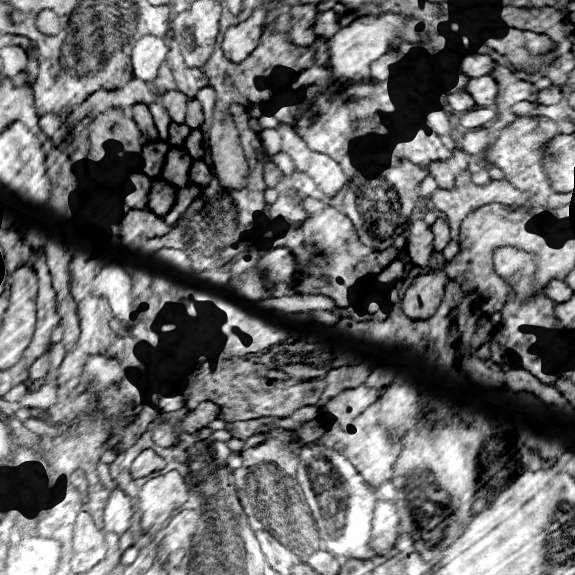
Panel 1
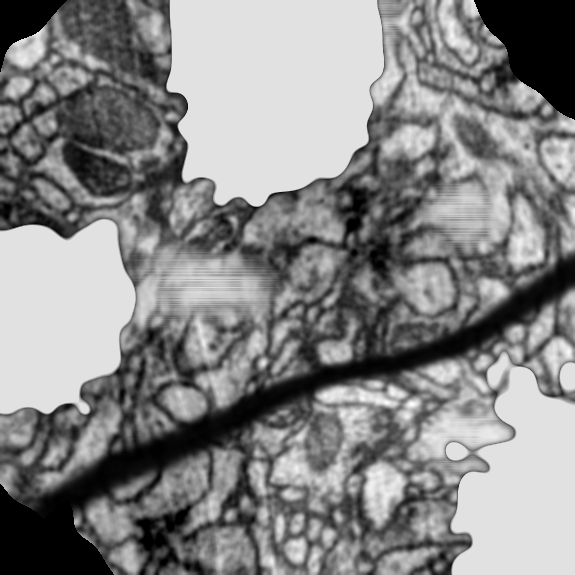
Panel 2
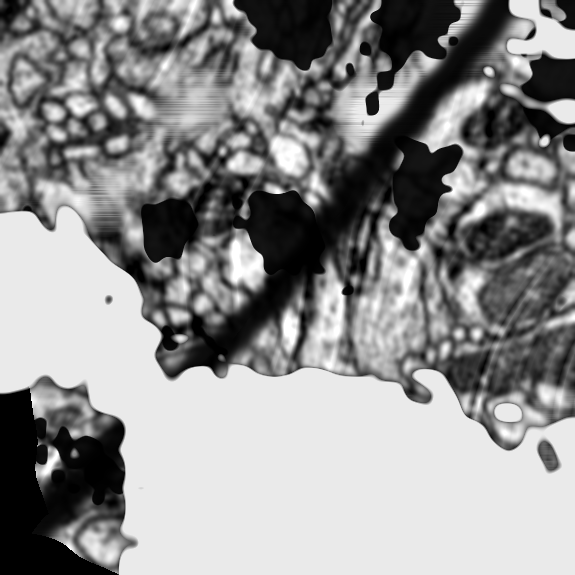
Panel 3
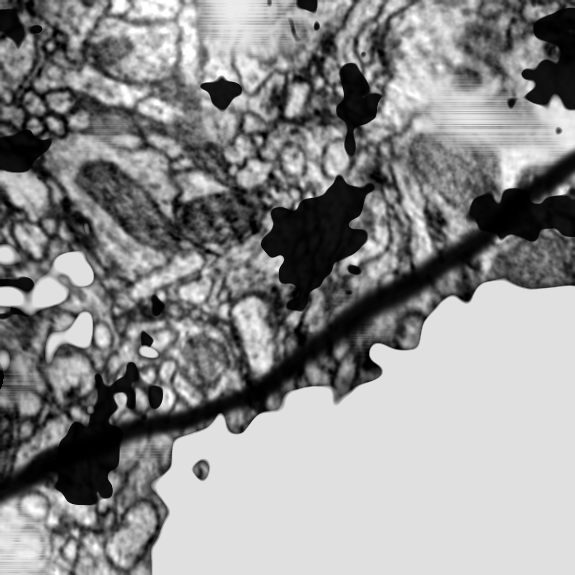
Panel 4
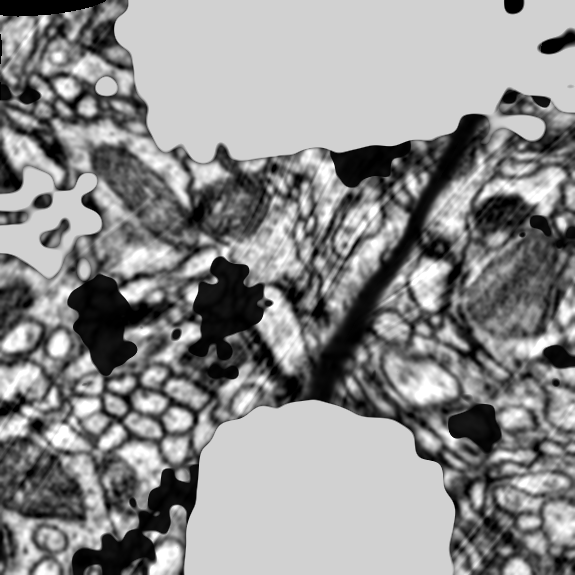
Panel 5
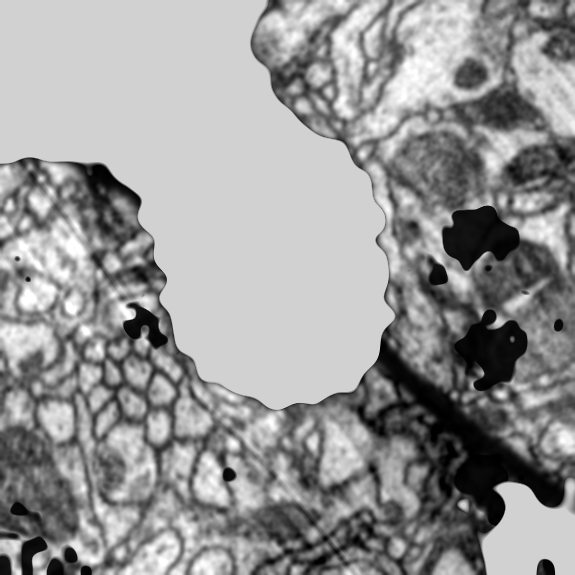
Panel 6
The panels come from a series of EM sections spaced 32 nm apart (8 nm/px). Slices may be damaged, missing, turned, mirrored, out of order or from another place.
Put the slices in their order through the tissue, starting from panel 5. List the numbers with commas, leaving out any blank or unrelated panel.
5, 4, 6, 2, 1, 3

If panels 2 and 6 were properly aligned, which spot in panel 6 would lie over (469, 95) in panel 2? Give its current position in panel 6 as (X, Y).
(310, 549)

